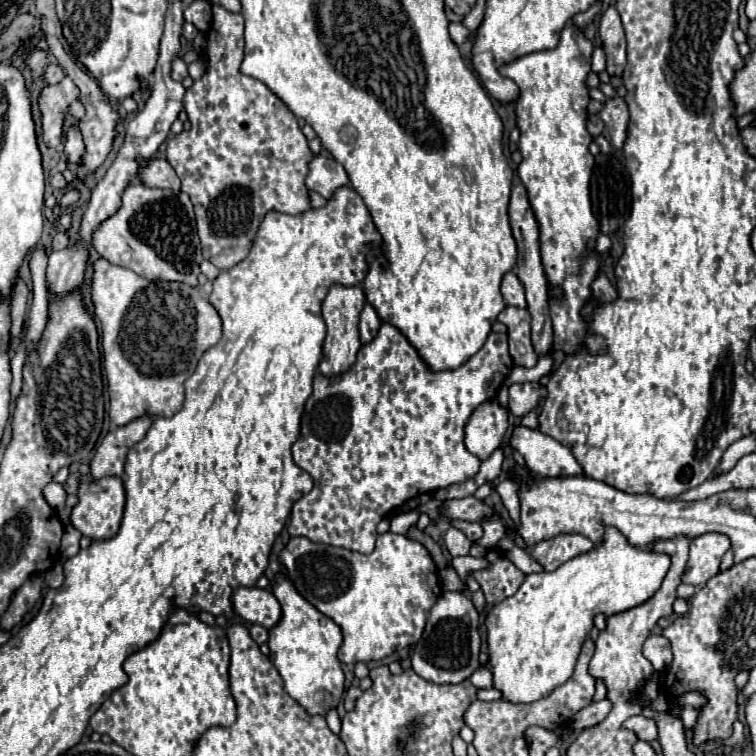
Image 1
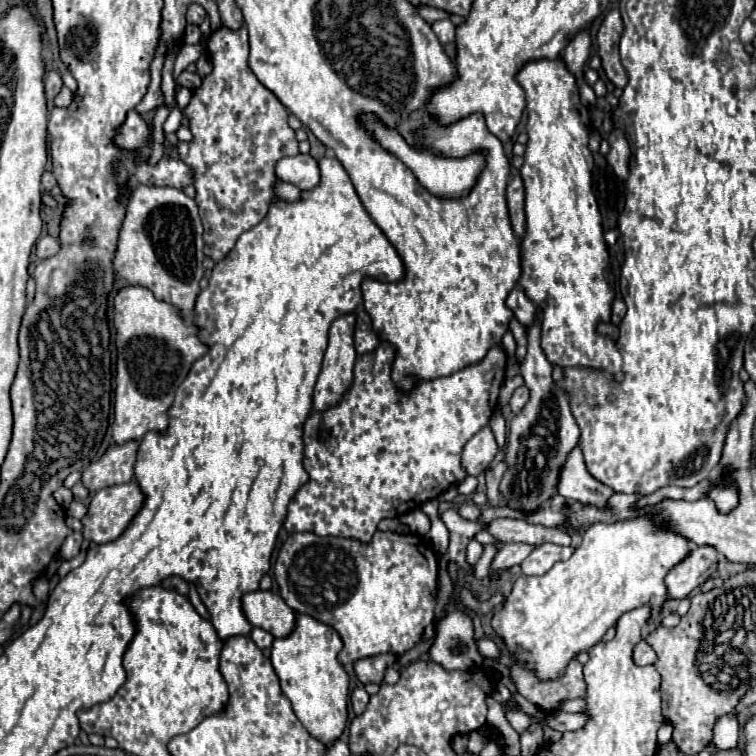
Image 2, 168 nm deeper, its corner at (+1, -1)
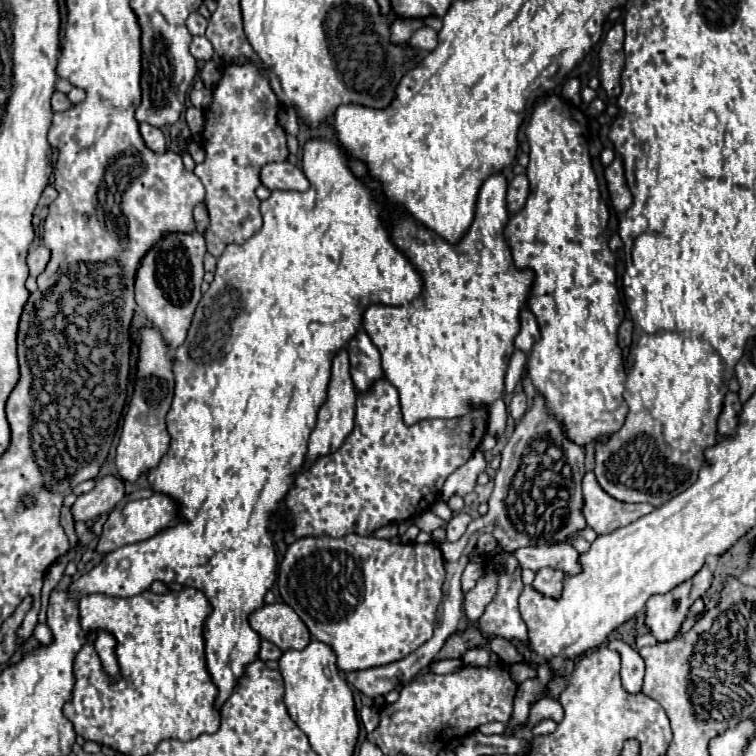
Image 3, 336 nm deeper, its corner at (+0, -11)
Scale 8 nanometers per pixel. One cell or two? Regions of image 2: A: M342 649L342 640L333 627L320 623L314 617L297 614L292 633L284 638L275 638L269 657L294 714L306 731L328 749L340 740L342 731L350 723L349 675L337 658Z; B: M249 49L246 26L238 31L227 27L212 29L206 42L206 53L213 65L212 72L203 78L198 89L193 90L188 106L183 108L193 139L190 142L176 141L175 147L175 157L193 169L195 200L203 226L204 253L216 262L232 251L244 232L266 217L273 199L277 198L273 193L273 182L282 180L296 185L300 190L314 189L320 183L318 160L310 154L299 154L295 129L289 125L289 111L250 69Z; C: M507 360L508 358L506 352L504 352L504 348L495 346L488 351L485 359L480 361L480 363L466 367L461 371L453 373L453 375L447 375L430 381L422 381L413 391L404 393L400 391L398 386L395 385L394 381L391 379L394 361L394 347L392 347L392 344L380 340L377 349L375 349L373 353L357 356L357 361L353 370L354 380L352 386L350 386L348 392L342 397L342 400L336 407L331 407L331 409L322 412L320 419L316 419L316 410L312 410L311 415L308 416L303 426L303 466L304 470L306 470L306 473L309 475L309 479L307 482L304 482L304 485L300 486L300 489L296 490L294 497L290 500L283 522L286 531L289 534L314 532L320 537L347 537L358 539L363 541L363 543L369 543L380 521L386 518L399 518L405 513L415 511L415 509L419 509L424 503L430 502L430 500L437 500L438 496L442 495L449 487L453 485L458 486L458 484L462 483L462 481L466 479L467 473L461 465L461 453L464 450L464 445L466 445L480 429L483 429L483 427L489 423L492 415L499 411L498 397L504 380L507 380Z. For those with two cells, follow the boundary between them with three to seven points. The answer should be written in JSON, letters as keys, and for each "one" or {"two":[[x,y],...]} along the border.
{"A":"one","B":{"two":[[298,154],[282,156],[275,163],[274,172],[278,179]]},"C":"one"}

